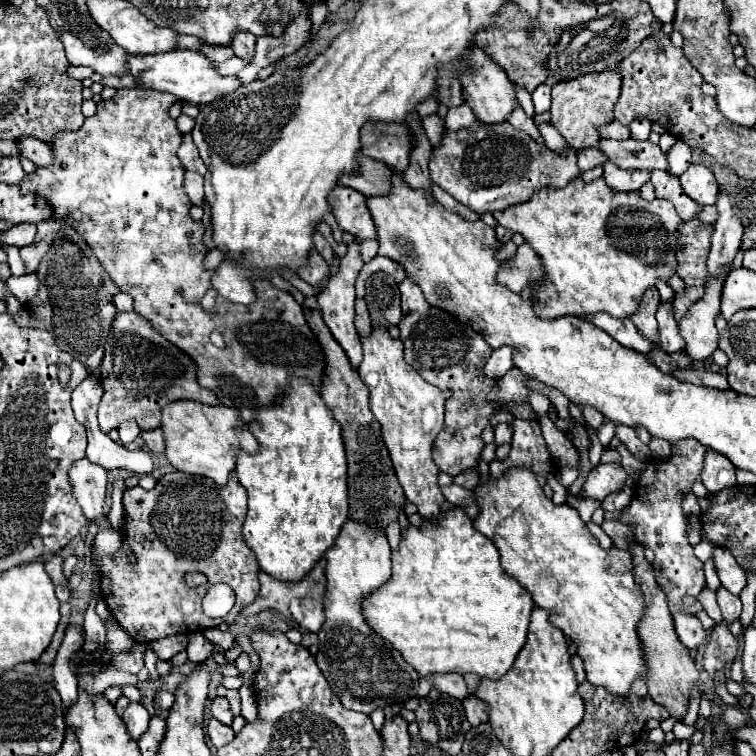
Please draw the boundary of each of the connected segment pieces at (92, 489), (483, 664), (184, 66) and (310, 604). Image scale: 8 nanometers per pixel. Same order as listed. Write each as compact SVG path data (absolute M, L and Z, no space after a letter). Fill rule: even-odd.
M83 458L75 462L75 466L71 466L69 478L73 484L73 494L83 508L85 518L95 522L101 530L111 528L107 512L103 508L107 492L107 472L101 466L95 466L87 462L87 458Z
M453 508L441 512L437 522L423 520L421 528L409 526L401 532L399 550L393 552L393 574L387 586L381 586L363 602L363 614L379 636L387 638L411 664L419 676L429 674L477 674L479 678L497 680L507 674L515 656L525 644L527 626L533 610L531 592L527 592L513 576L503 572L499 550L495 544L475 530L473 520L461 510Z
M171 50L167 54L153 54L151 58L135 58L127 56L131 74L143 82L145 88L161 90L177 96L183 102L191 104L209 104L215 98L221 98L223 94L231 94L231 90L237 90L241 86L239 76L221 76L215 68L215 64L199 50Z
M321 560L313 570L311 574L307 574L307 580L303 578L303 582L299 584L291 584L287 586L287 582L275 582L269 574L259 574L259 580L261 580L261 590L259 590L259 596L253 604L249 604L247 608L243 608L243 614L257 614L259 610L265 610L265 608L275 608L279 610L283 616L295 620L301 628L305 628L307 632L319 632L319 628L323 626L325 622L325 614L323 614L323 594L325 594L325 560Z

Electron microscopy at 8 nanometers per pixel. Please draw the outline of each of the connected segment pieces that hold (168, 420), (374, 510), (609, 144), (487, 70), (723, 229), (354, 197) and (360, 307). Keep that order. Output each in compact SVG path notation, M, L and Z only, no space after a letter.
M173 402L163 408L163 426L167 438L167 458L169 462L187 474L207 476L217 484L225 484L229 474L235 470L235 460L239 450L247 454L255 454L259 450L259 442L241 420L239 410L227 406L207 406L199 402Z
M307 310L307 322L315 330L325 354L327 354L327 386L323 386L323 400L333 412L333 418L341 424L345 452L347 452L347 464L349 464L349 476L347 476L347 490L349 490L349 520L363 522L367 526L373 526L375 530L385 532L385 528L397 520L401 510L407 504L405 492L395 476L395 470L391 466L391 458L387 452L387 446L381 436L381 424L375 420L371 408L369 408L369 390L359 378L357 370L347 360L345 350L339 346L339 342L333 338L331 330L325 326L319 310Z
M601 140L599 148L609 156L613 164L619 168L659 168L659 170L669 170L667 154L661 152L659 146L651 144L649 140Z
M481 50L471 52L471 66L473 66L473 70L463 74L463 78L461 78L465 102L473 108L475 116L483 124L503 124L503 122L507 122L507 116L519 104L517 96L515 96L515 86L509 80L507 72L499 64L491 62L491 58L487 58Z
M721 188L715 206L717 206L717 222L713 224L711 232L711 252L707 260L709 274L715 274L715 270L721 270L721 266L725 264L729 266L733 262L743 236L743 224L733 214L729 192L725 188Z
M339 186L339 190L335 190L335 198L331 198L331 202L335 202L333 214L345 232L355 234L363 240L377 238L377 230L375 230L371 212L367 208L367 198L361 192L351 190L347 186Z
M357 300L355 304L355 328L361 336L369 336L371 334L371 322L369 322L369 312L367 312L367 306L365 306L365 300Z

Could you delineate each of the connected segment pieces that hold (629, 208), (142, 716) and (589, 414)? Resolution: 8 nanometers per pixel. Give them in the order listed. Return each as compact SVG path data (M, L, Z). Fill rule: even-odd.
M581 178L571 180L559 190L539 190L531 202L523 206L511 206L503 212L493 214L499 226L519 232L539 252L545 264L545 286L535 290L537 314L545 320L555 320L563 314L587 318L597 312L607 312L613 318L629 318L637 312L645 292L655 286L657 280L667 282L677 272L677 252L683 248L679 240L679 224L683 222L675 206L665 198L653 202L641 198L639 192L617 192L605 184L603 178L595 182L583 182Z
M131 702L127 708L125 708L125 712L123 712L123 722L125 722L125 726L127 726L127 730L129 730L129 736L137 742L139 738L141 738L141 734L147 730L147 726L149 726L149 712L141 706L141 704L137 704L137 702Z
M583 406L581 410L583 410L583 416L585 416L585 420L587 420L587 424L589 424L591 428L597 430L597 428L603 424L603 414L599 414L599 410L595 410L595 408L591 408L591 406Z

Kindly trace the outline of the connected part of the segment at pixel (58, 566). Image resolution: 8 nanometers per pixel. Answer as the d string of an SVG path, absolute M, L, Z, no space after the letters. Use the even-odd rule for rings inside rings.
M54 555L51 563L46 564L45 570L51 578L54 585L65 585L69 587L68 579L66 579L62 572L62 564L64 559L60 555ZM48 566L48 569L47 569Z

